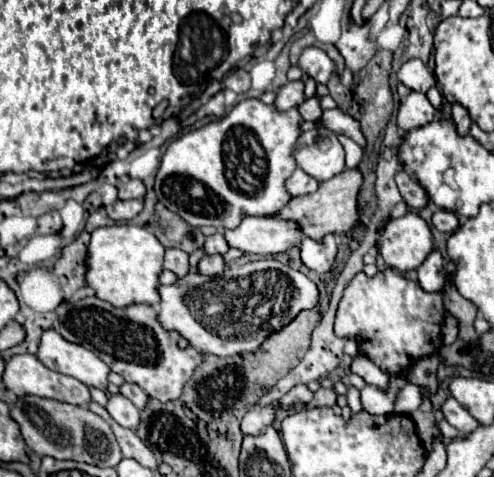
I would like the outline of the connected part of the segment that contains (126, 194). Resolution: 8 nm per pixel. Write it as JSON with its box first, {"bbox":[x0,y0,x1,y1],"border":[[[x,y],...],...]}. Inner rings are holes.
{"bbox":[118,178,146,200],"border":[[[128,178],[124,182],[120,182],[118,186],[118,198],[120,200],[132,200],[132,198],[144,198],[146,194],[146,188],[140,180],[134,180],[134,178]]]}

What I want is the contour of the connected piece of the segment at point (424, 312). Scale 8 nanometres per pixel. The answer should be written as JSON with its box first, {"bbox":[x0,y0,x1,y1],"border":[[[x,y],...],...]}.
{"bbox":[334,268,444,376],"border":[[[386,268],[372,278],[358,272],[348,282],[336,310],[334,332],[338,338],[354,340],[358,350],[384,372],[392,376],[406,376],[416,360],[432,356],[442,348],[442,322],[444,308],[438,292],[426,292],[418,282],[404,278],[392,268]]]}

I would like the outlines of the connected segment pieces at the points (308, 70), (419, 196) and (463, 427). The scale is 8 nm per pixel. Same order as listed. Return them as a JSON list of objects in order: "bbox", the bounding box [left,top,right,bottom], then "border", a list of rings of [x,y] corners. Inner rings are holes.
[{"bbox":[298,48,334,84],"border":[[[306,48],[298,60],[298,66],[318,84],[326,84],[334,72],[332,60],[320,48]]]},{"bbox":[394,168,428,210],"border":[[[400,168],[400,170],[396,172],[394,182],[396,182],[396,186],[398,186],[398,190],[400,190],[400,194],[402,194],[402,198],[404,198],[404,202],[406,202],[408,206],[418,208],[418,210],[426,206],[428,196],[426,196],[424,188],[420,188],[420,184],[414,182],[414,180],[404,172],[404,168]]]},{"bbox":[442,396,478,434],"border":[[[452,396],[444,402],[442,414],[444,414],[444,418],[448,420],[448,424],[454,426],[460,434],[468,434],[468,432],[472,432],[472,430],[478,426],[478,422],[476,422],[476,420],[458,404],[458,400],[452,398]]]}]

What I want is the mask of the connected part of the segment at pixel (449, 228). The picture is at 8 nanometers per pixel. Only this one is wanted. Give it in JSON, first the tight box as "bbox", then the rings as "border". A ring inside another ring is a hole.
{"bbox":[432,210,458,232],"border":[[[438,210],[434,216],[432,216],[432,226],[440,232],[454,232],[458,228],[458,218],[454,212],[448,212],[448,210]]]}

